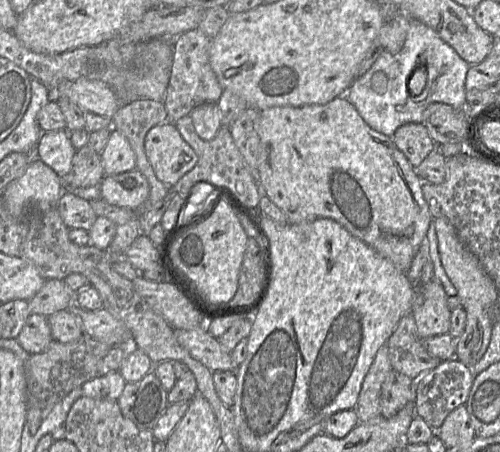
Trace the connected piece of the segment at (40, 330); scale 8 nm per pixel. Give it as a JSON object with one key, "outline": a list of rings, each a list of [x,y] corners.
{"outline":[[[31,314],[16,339],[29,354],[43,352],[53,341],[47,317]]]}

